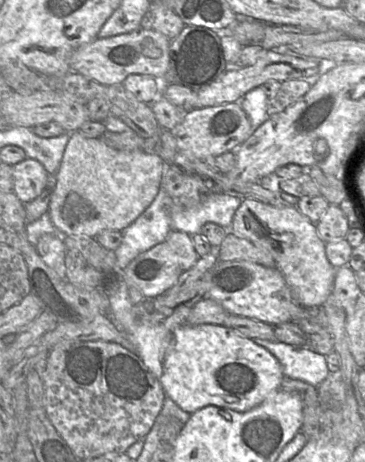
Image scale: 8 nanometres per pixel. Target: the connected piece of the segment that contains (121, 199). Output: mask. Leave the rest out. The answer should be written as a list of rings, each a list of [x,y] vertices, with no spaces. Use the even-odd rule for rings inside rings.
[[[79,131],[69,133],[63,158],[55,173],[56,184],[50,193],[47,215],[63,236],[96,238],[107,230],[121,232],[153,202],[161,188],[164,168],[164,161],[157,154],[147,154],[141,150],[117,150],[106,145],[101,138],[88,138]]]

